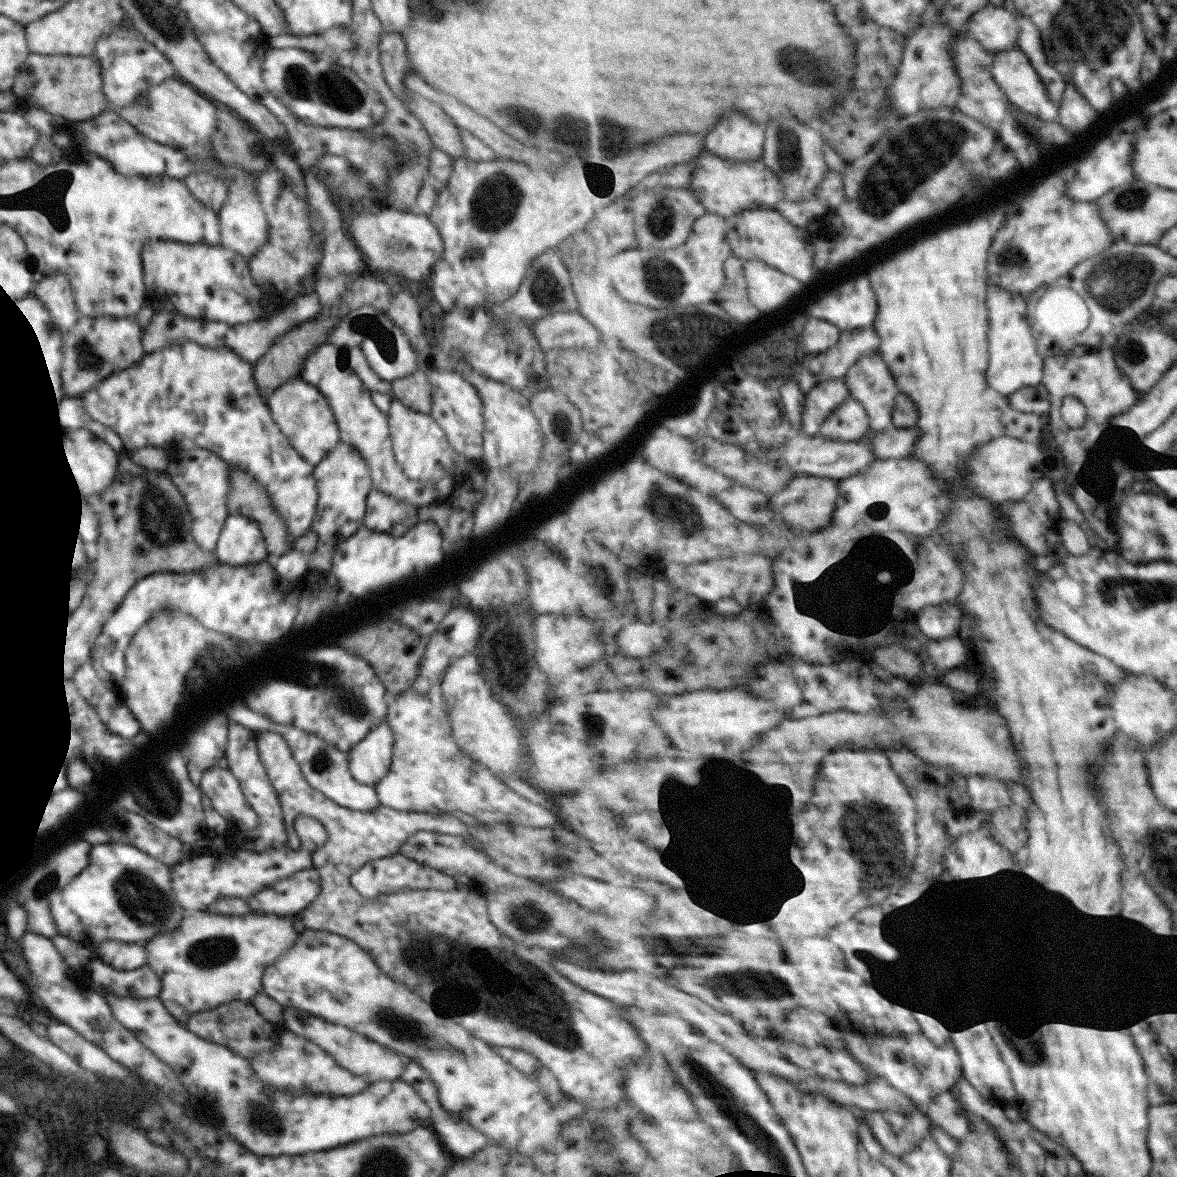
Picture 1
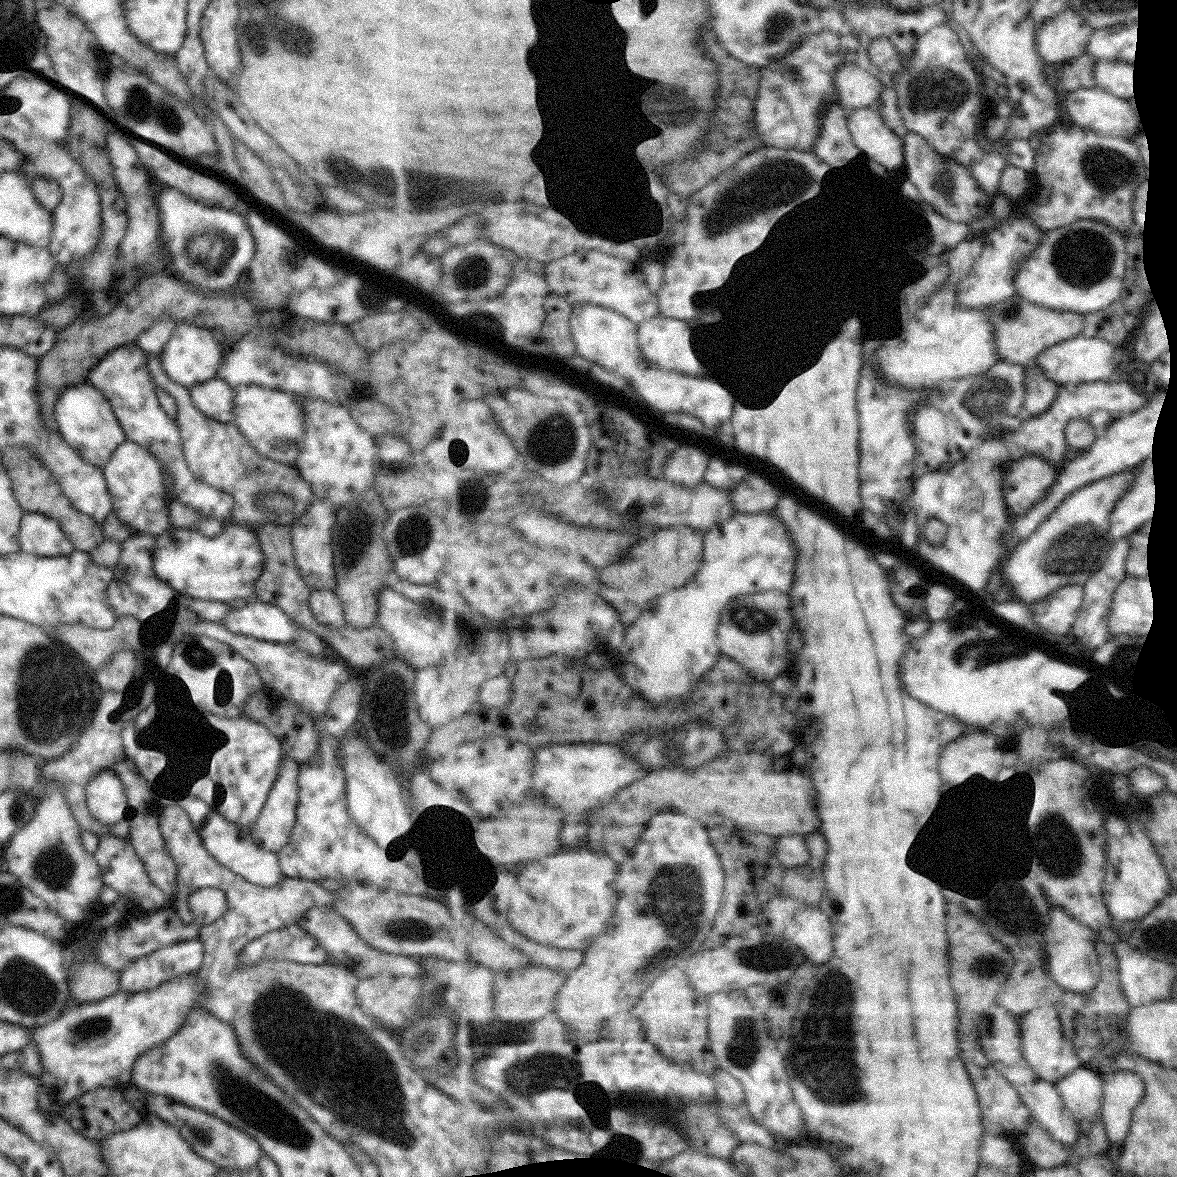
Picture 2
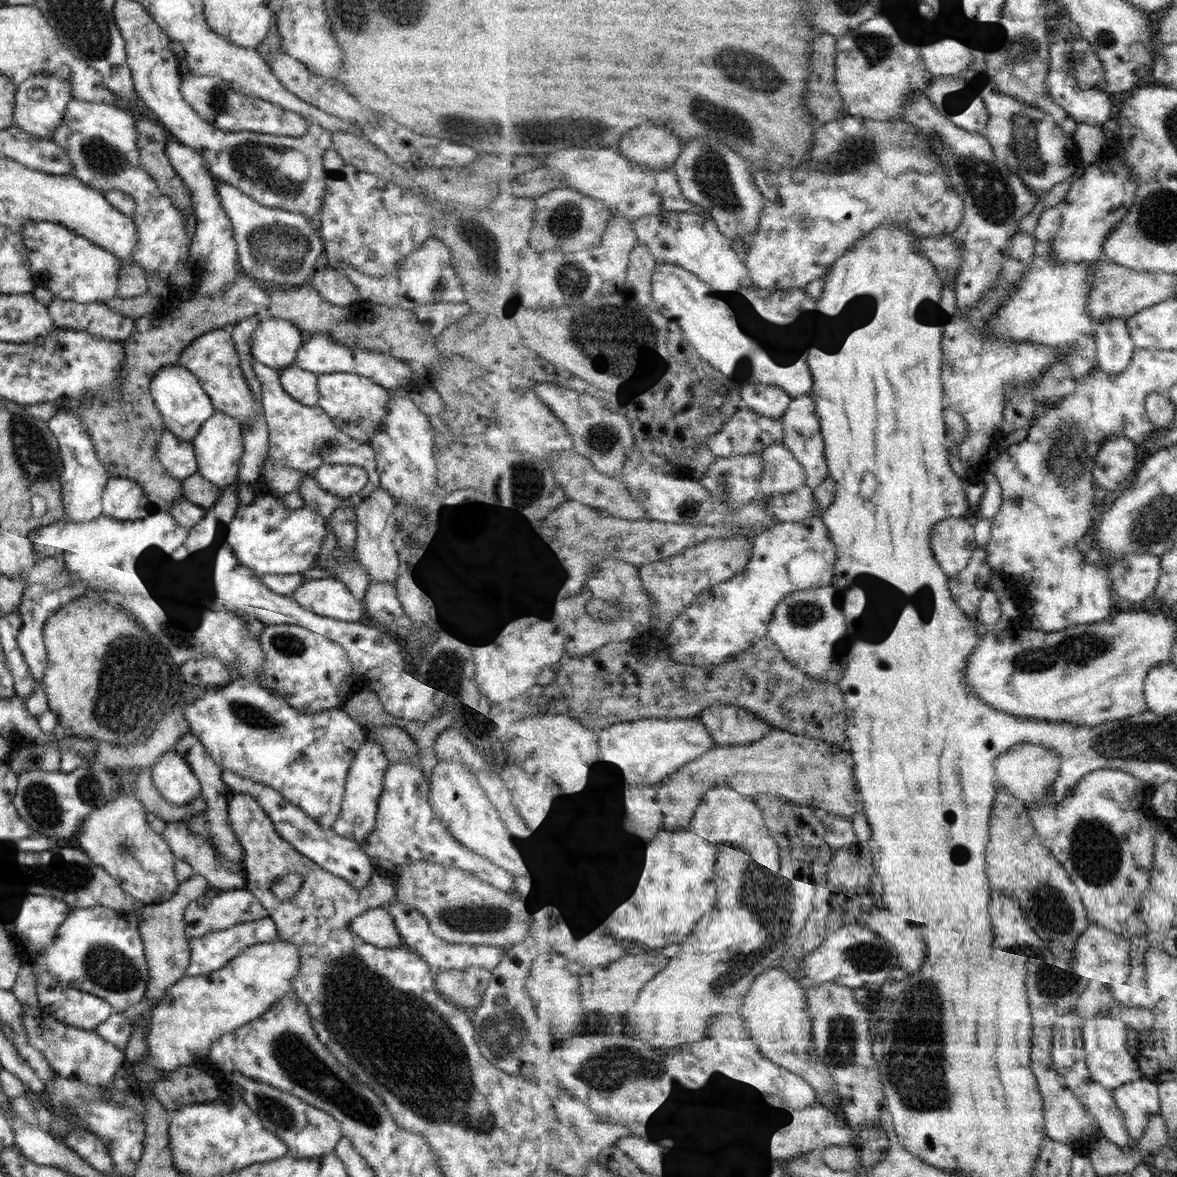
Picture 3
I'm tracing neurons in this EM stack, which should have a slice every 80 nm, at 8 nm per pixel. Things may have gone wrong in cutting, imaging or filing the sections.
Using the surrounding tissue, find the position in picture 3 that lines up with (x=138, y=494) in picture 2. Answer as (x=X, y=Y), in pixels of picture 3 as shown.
(x=223, y=465)

